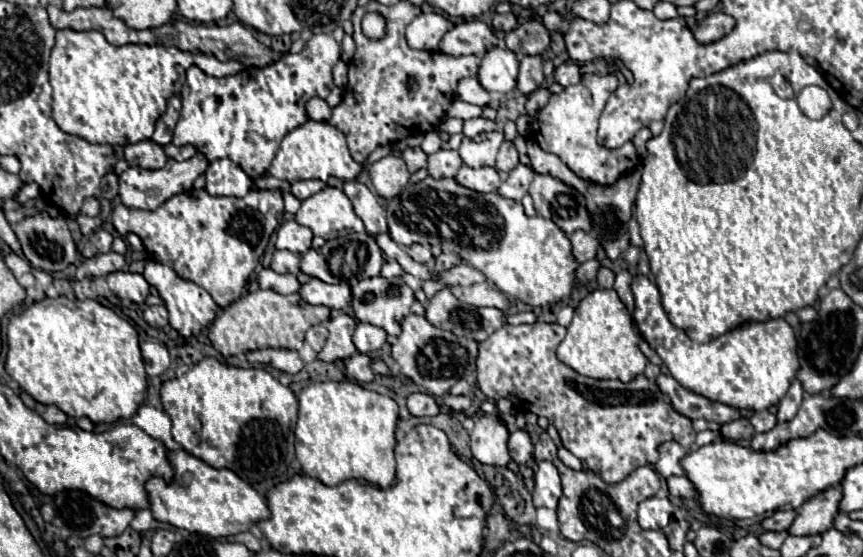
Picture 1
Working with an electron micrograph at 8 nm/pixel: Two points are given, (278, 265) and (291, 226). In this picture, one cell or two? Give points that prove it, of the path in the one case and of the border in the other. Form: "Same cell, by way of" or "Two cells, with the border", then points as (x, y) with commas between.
Two cells, with the border (273, 248), (279, 250), (288, 250), (289, 252), (293, 252), (293, 254), (298, 254), (301, 256)

